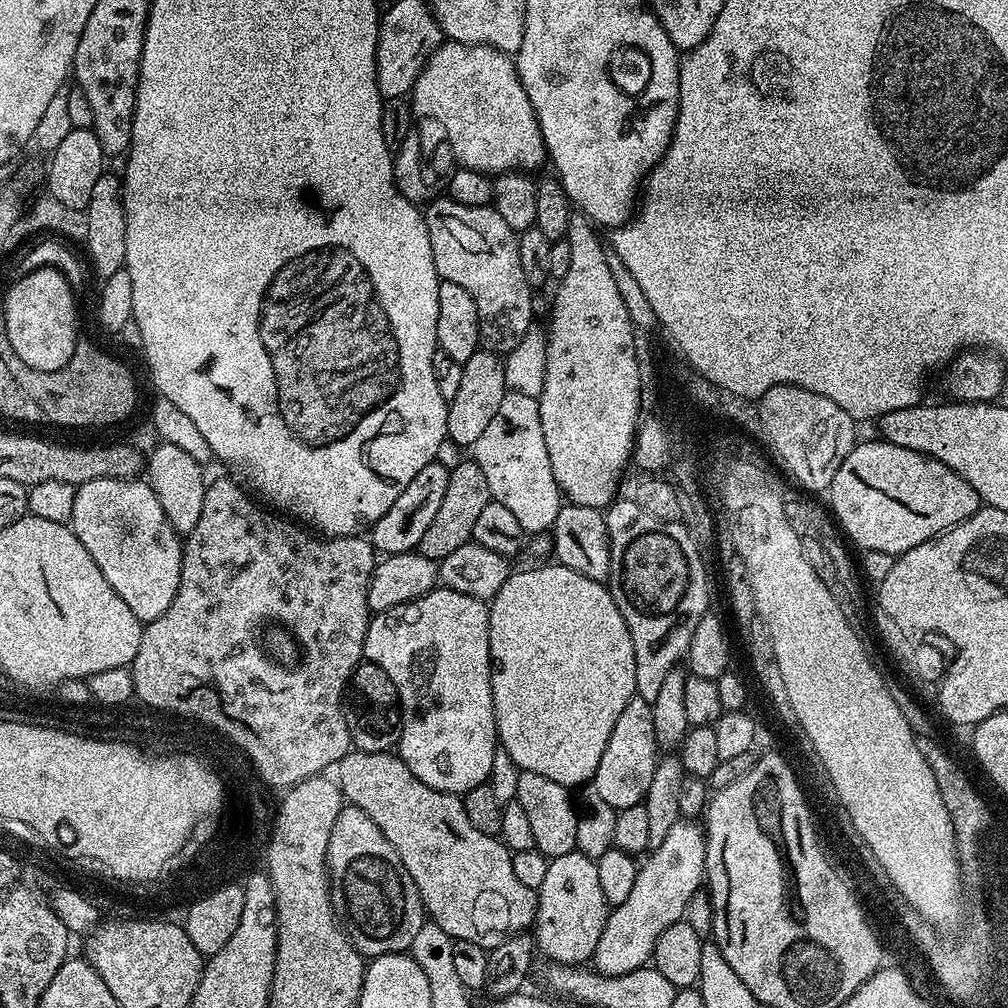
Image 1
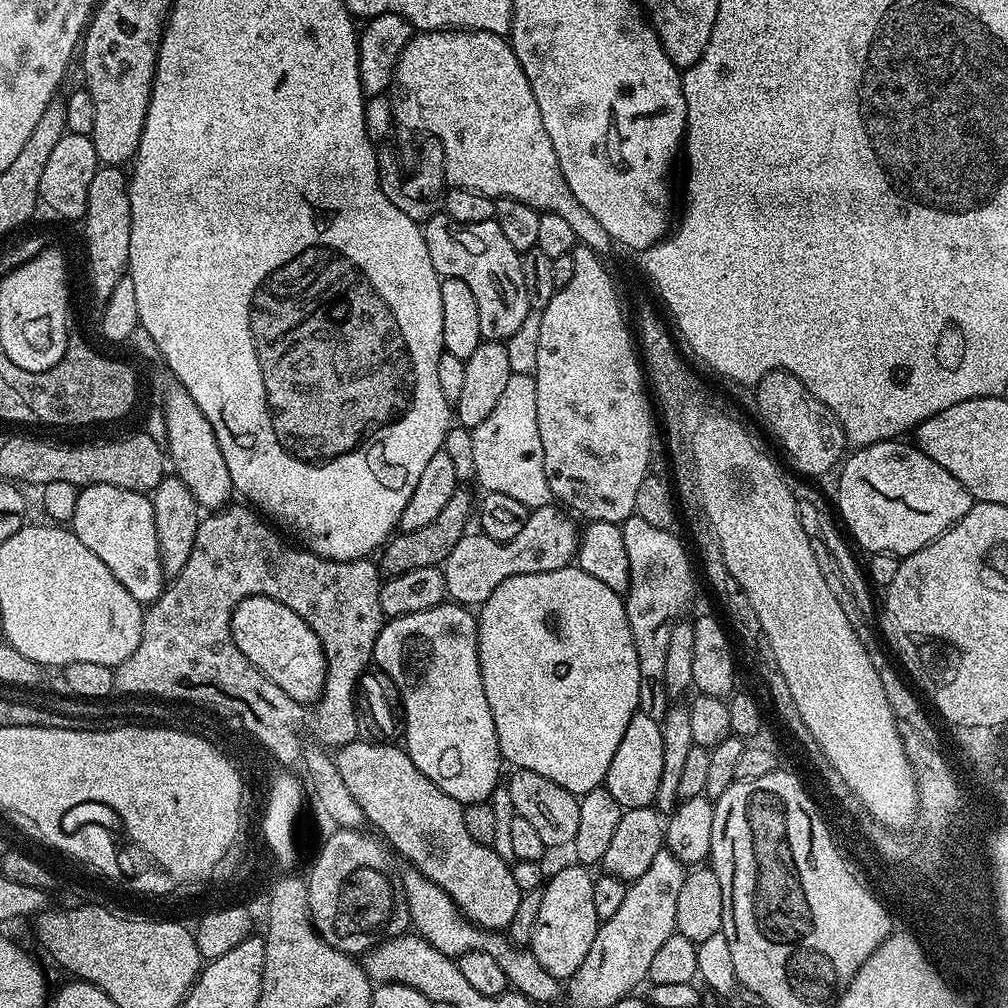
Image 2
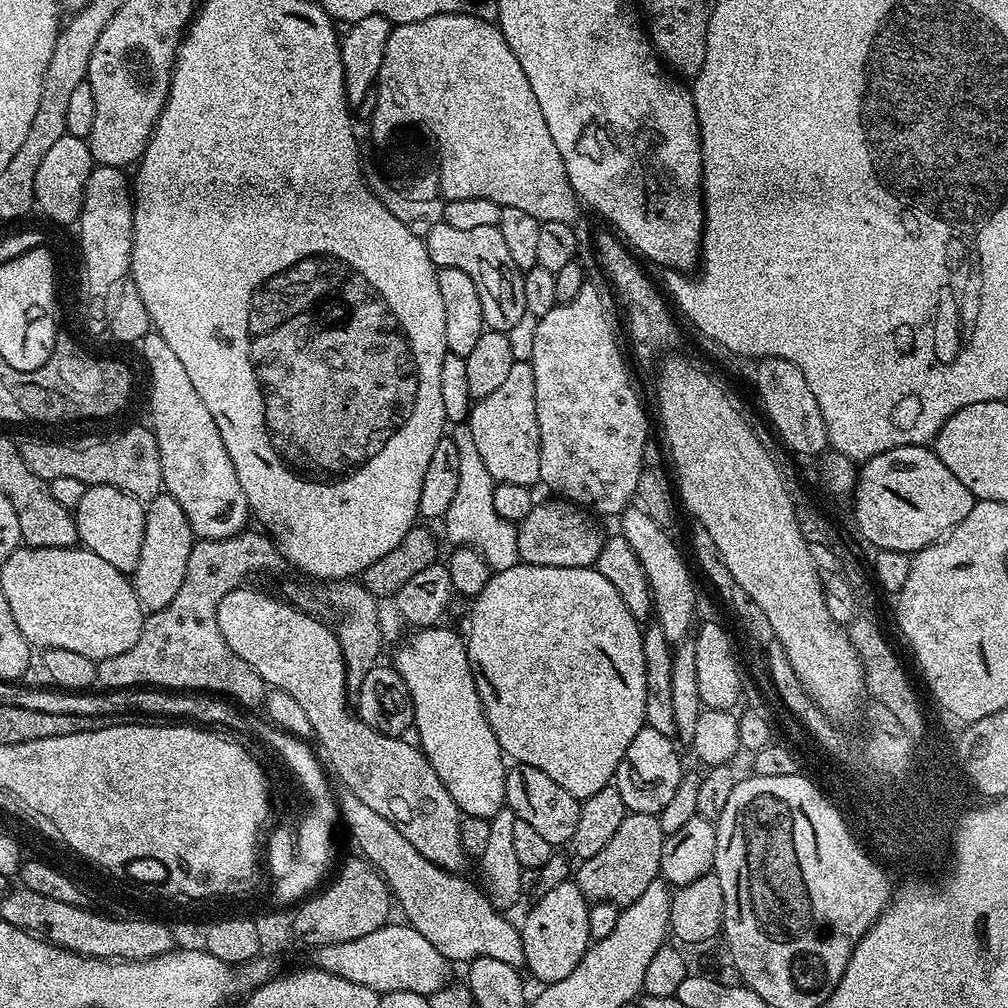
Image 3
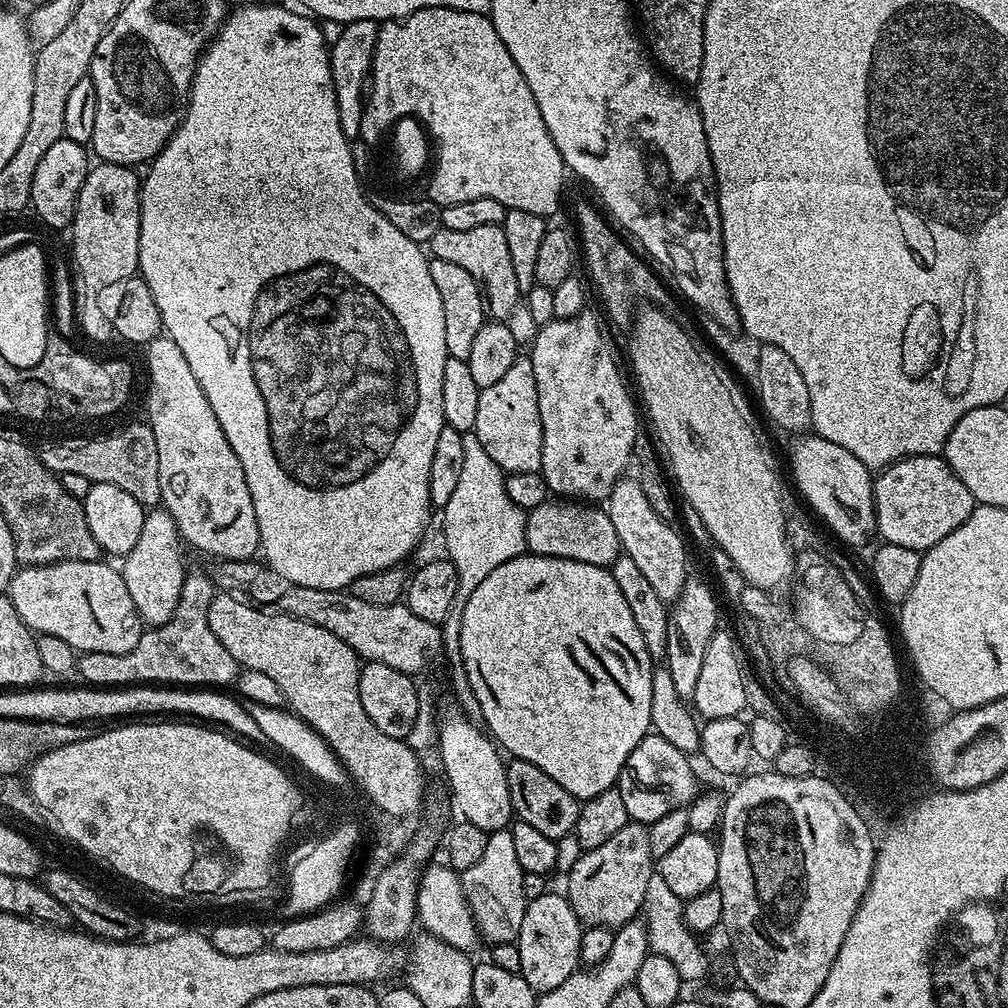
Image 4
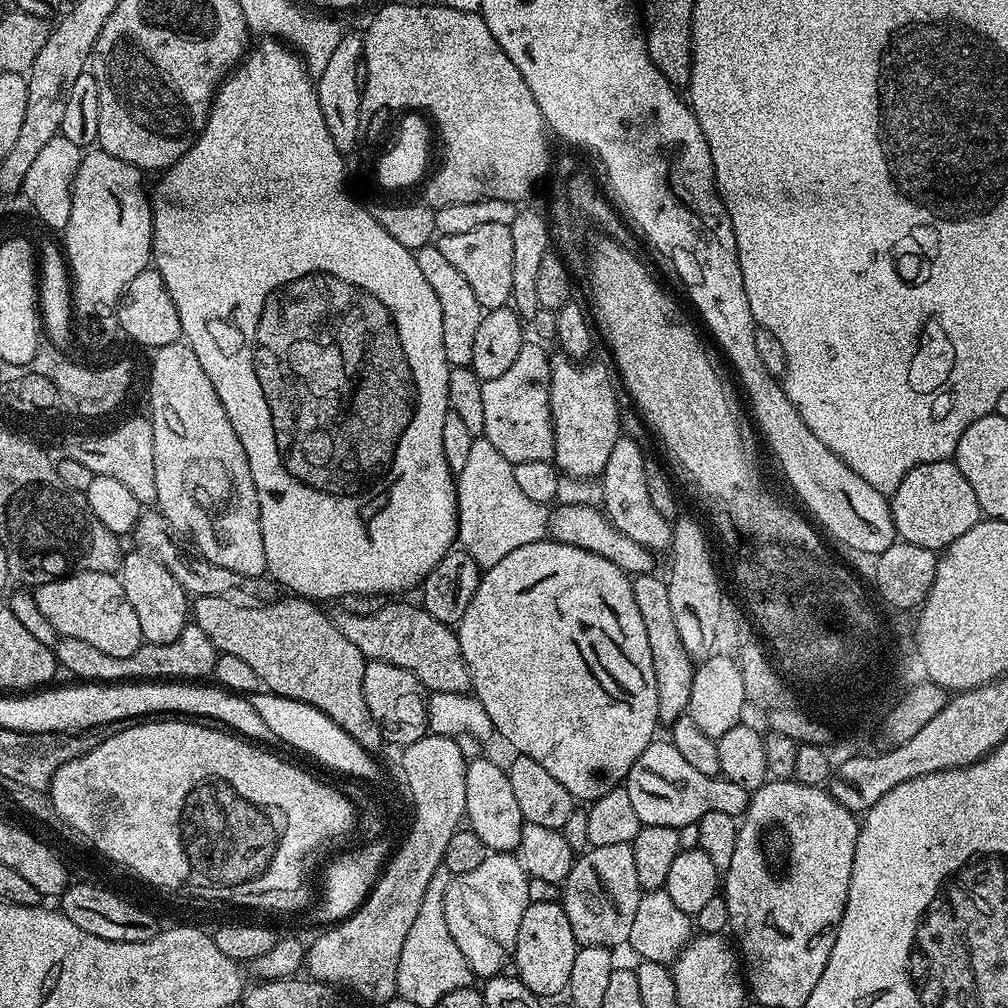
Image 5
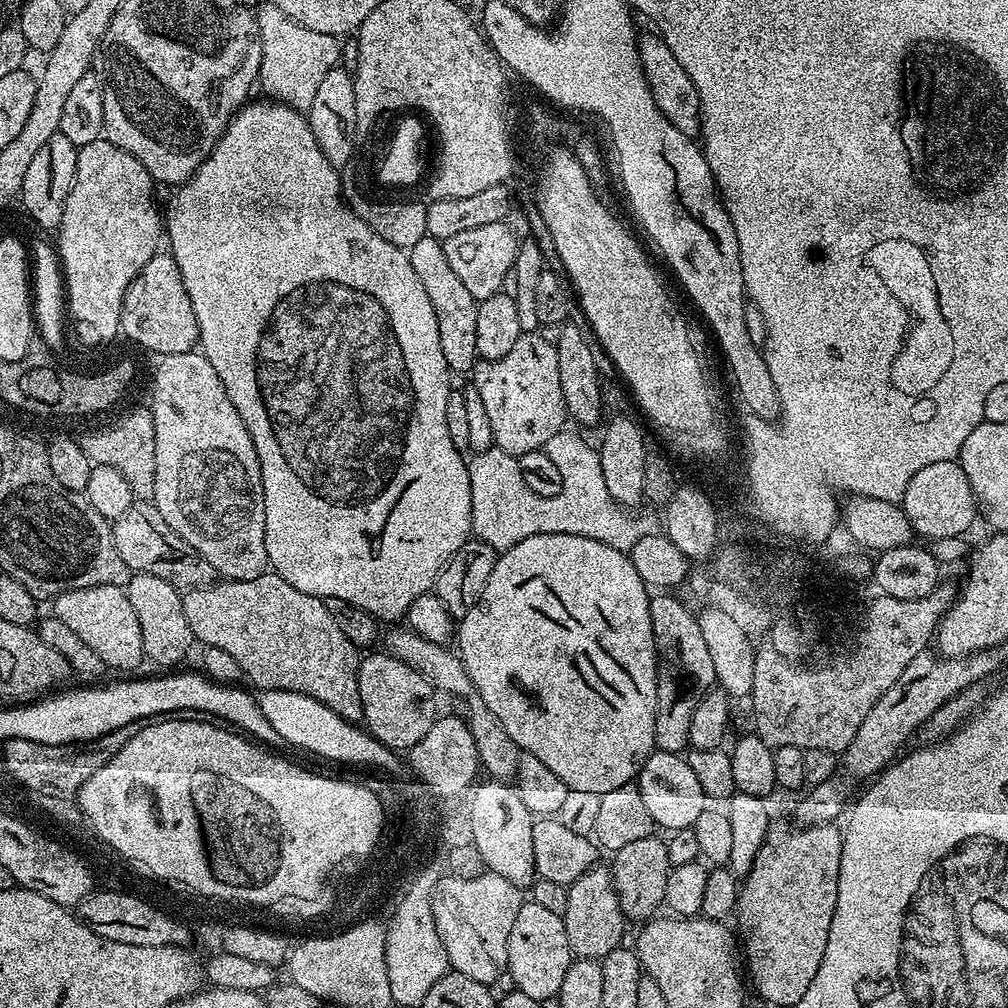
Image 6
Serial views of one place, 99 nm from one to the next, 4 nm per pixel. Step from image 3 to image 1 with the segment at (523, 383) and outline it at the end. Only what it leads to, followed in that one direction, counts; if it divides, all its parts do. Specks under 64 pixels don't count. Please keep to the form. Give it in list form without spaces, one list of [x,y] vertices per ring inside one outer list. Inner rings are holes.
[[[505,391],[502,402],[490,421],[490,426],[470,446],[471,459],[482,470],[486,478],[486,486],[491,499],[502,502],[502,506],[518,518],[519,525],[525,534],[544,534],[556,523],[558,514],[562,507],[561,490],[554,480],[553,471],[550,466],[550,457],[547,454],[545,439],[542,436],[542,421],[539,418],[539,402],[537,398],[527,394]]]

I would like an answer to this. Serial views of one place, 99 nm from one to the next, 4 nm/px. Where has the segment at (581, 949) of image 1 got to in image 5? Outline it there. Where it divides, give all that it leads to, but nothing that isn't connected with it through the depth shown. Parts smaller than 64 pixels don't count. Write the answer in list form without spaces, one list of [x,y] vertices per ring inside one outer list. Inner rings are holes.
[[[531,902],[526,914],[522,914],[522,926],[518,926],[518,942],[514,957],[515,975],[535,996],[547,998],[547,996],[556,996],[559,992],[561,995],[570,982],[570,970],[574,966],[574,954],[577,947],[574,930],[570,930],[570,918],[566,918],[563,903]]]

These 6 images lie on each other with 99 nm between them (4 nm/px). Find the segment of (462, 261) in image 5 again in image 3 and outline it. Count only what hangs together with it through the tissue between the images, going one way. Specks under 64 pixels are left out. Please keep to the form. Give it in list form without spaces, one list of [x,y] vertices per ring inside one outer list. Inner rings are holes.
[[[441,222],[430,230],[426,237],[428,253],[437,269],[463,270],[474,278],[478,286],[478,298],[482,298],[485,329],[508,333],[526,312],[526,290],[524,273],[514,266],[514,258],[506,247],[500,229],[496,226],[481,226],[471,230],[458,230],[455,226]]]

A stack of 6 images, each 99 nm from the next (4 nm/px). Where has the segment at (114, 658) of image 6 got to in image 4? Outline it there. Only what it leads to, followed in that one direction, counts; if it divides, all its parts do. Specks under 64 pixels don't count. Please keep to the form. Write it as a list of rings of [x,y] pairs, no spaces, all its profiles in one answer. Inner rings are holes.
[[[60,560],[57,564],[33,564],[21,567],[12,575],[12,583],[6,593],[14,610],[22,618],[22,622],[33,633],[42,636],[62,638],[77,653],[97,652],[98,654],[126,654],[138,646],[142,631],[142,621],[130,593],[126,590],[126,582],[119,571],[99,560]]]

